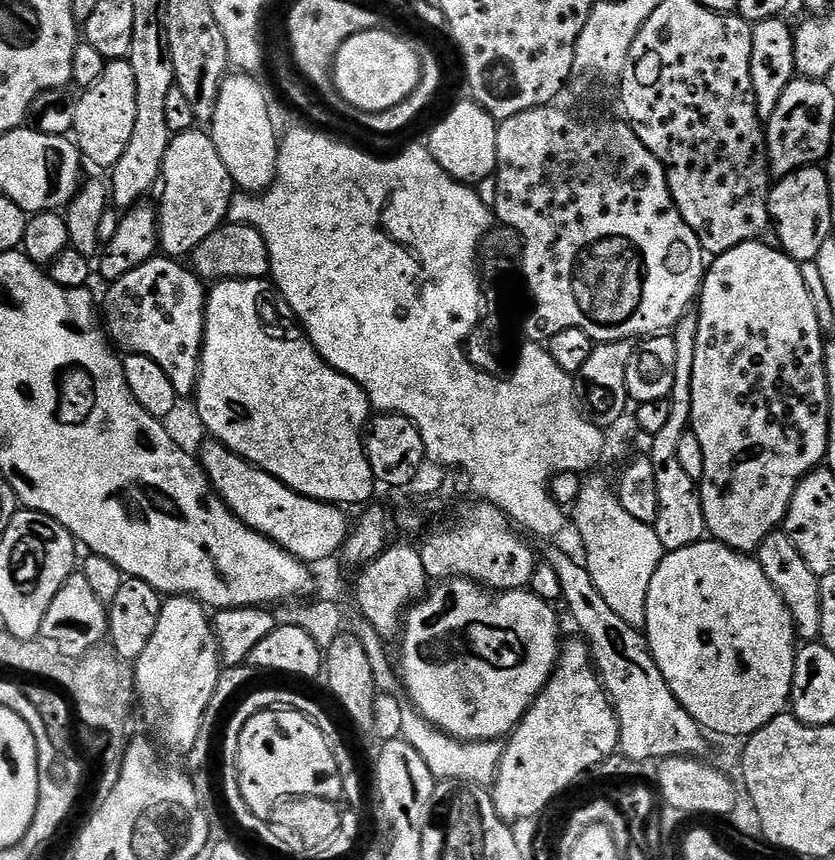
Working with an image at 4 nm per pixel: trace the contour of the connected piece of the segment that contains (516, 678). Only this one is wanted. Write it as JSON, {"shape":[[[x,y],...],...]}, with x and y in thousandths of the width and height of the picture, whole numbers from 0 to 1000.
{"shape":[[[550,672],[523,678],[487,708],[481,721],[479,786],[493,813],[492,822],[546,860],[598,862],[607,857],[631,830],[666,777],[673,738],[661,707],[665,706],[657,699],[644,695],[635,686],[592,688],[566,674]]]}

